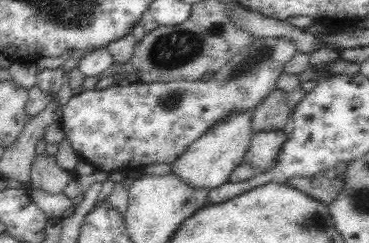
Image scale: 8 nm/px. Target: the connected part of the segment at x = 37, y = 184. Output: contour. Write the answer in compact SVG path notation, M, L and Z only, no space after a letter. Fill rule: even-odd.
M36 155L32 166L32 185L40 191L56 195L66 192L66 186L74 182L76 175L59 167L56 157Z

